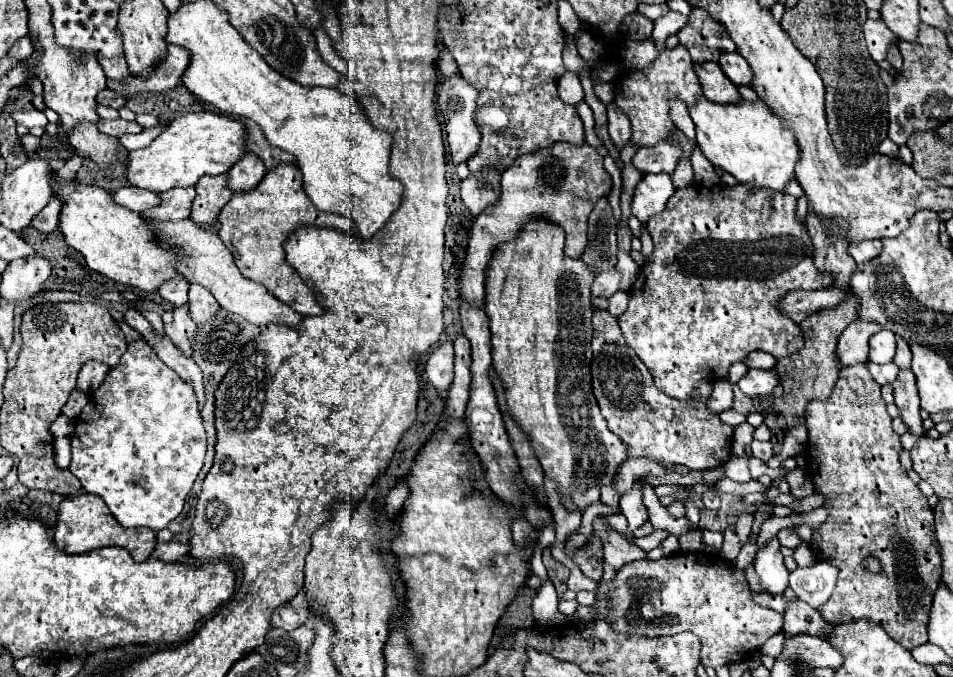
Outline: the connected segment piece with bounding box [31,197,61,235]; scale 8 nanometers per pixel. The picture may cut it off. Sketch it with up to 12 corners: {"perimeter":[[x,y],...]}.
{"perimeter":[[55,197],[33,221],[41,233],[57,229],[61,201]]}

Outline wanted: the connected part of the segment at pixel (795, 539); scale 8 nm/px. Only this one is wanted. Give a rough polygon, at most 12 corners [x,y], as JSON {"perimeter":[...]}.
{"perimeter":[[793,527],[781,529],[777,539],[783,547],[795,549],[801,537]]}

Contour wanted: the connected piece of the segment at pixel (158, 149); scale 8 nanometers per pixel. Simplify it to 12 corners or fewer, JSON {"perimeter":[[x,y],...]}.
{"perimeter":[[207,111],[175,117],[129,153],[129,185],[155,193],[227,173],[243,125]]}

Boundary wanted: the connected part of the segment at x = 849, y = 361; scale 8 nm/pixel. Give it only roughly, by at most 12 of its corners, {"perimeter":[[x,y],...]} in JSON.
{"perimeter":[[853,321],[839,337],[839,369],[867,363],[873,321]]}

